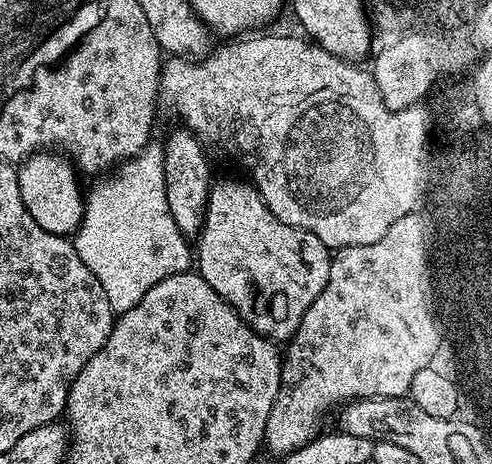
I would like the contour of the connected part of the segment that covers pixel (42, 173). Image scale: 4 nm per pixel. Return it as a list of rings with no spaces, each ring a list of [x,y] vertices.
[[[40,152],[31,155],[18,167],[19,187],[21,188],[21,200],[25,200],[25,208],[45,232],[53,232],[64,236],[74,235],[79,225],[83,223],[83,207],[85,205],[84,191],[79,191],[79,178],[76,167],[62,153]]]

